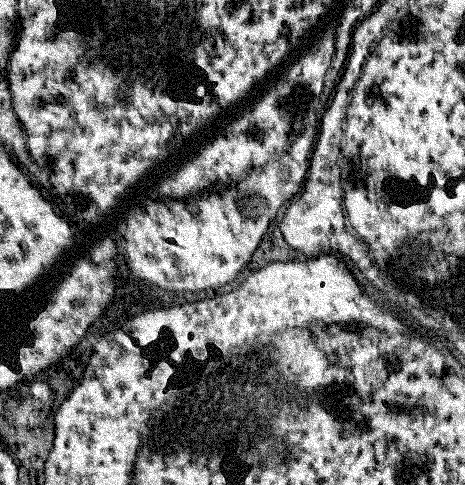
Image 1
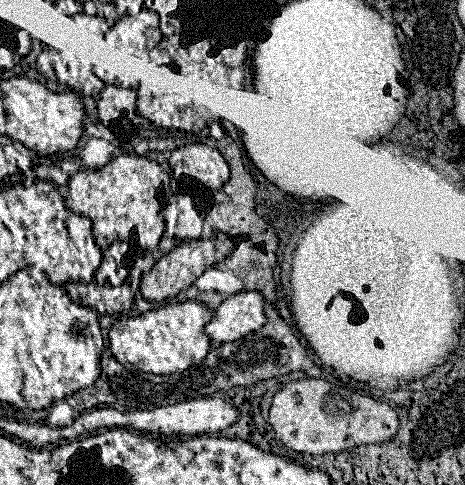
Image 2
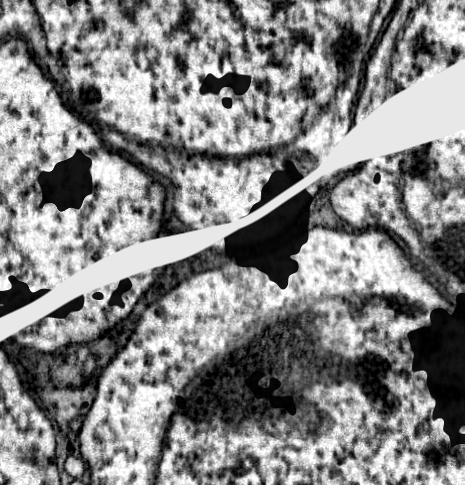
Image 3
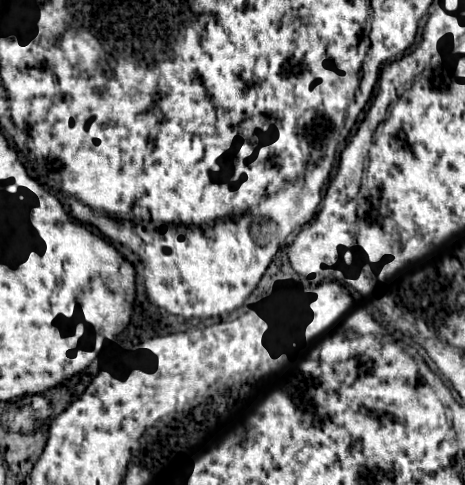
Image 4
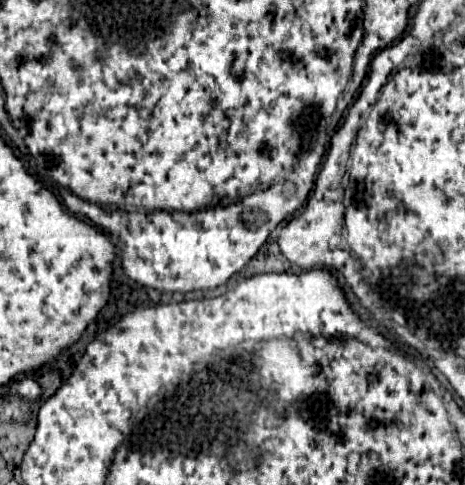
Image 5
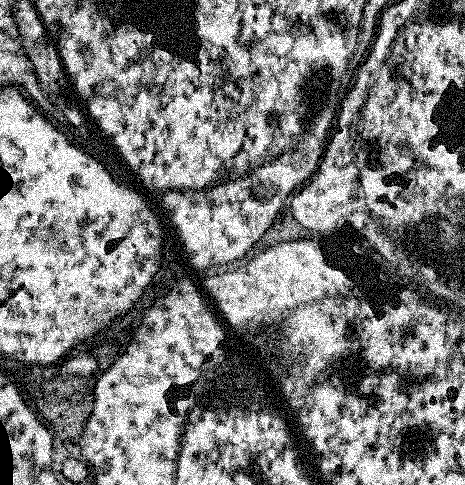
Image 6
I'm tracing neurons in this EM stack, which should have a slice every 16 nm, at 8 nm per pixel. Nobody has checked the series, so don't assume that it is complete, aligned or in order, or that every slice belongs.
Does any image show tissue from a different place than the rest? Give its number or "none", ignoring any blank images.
2

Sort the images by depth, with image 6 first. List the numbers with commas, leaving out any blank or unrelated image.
6, 5, 1, 4, 3

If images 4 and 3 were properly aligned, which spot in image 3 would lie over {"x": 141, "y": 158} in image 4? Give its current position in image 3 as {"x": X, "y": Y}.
{"x": 172, "y": 83}

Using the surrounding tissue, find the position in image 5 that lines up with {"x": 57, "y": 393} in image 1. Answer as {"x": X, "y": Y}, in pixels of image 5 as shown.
{"x": 45, "y": 391}

